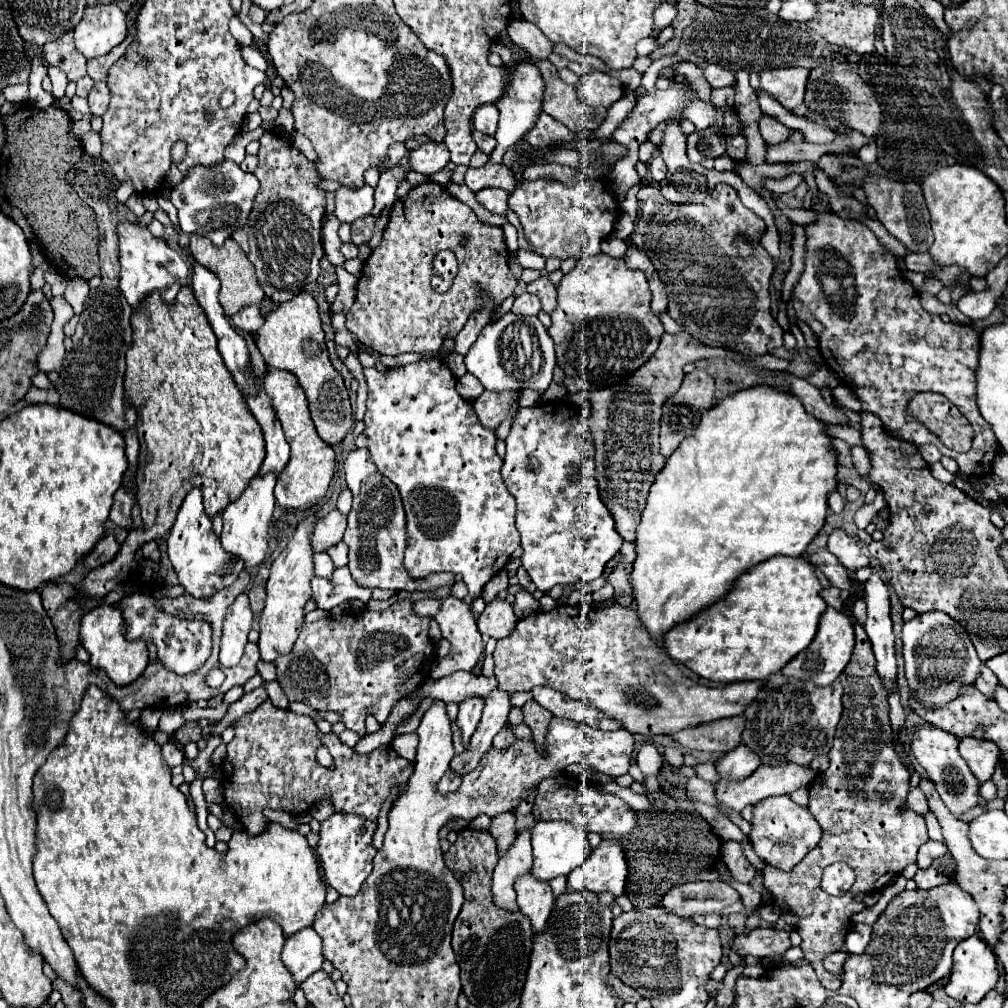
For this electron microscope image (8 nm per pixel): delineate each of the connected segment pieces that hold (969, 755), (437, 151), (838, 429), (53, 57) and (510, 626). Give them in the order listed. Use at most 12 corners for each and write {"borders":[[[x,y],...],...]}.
{"borders":[[[960,738],[960,756],[980,782],[992,776],[1000,748],[992,740]],[[426,142],[410,152],[408,164],[436,174],[450,162],[444,142]],[[826,424],[828,436],[842,438],[850,446],[862,444],[860,432],[852,426]],[[72,32],[44,46],[44,62],[66,72],[68,80],[86,76],[86,58]],[[496,598],[480,614],[478,630],[506,638],[516,618],[506,600]]]}

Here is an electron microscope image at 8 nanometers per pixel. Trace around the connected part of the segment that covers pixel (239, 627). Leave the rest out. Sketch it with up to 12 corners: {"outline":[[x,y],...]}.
{"outline":[[240,594],[224,618],[220,664],[242,658],[252,626],[248,596]]}

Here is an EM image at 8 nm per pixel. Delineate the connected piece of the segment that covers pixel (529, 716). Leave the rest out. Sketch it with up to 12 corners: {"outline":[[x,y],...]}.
{"outline":[[532,700],[522,706],[524,724],[542,746],[552,714]]}

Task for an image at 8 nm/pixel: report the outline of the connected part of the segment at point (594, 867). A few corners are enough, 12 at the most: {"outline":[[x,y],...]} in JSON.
{"outline":[[604,840],[568,876],[574,892],[624,894],[622,844]]}

